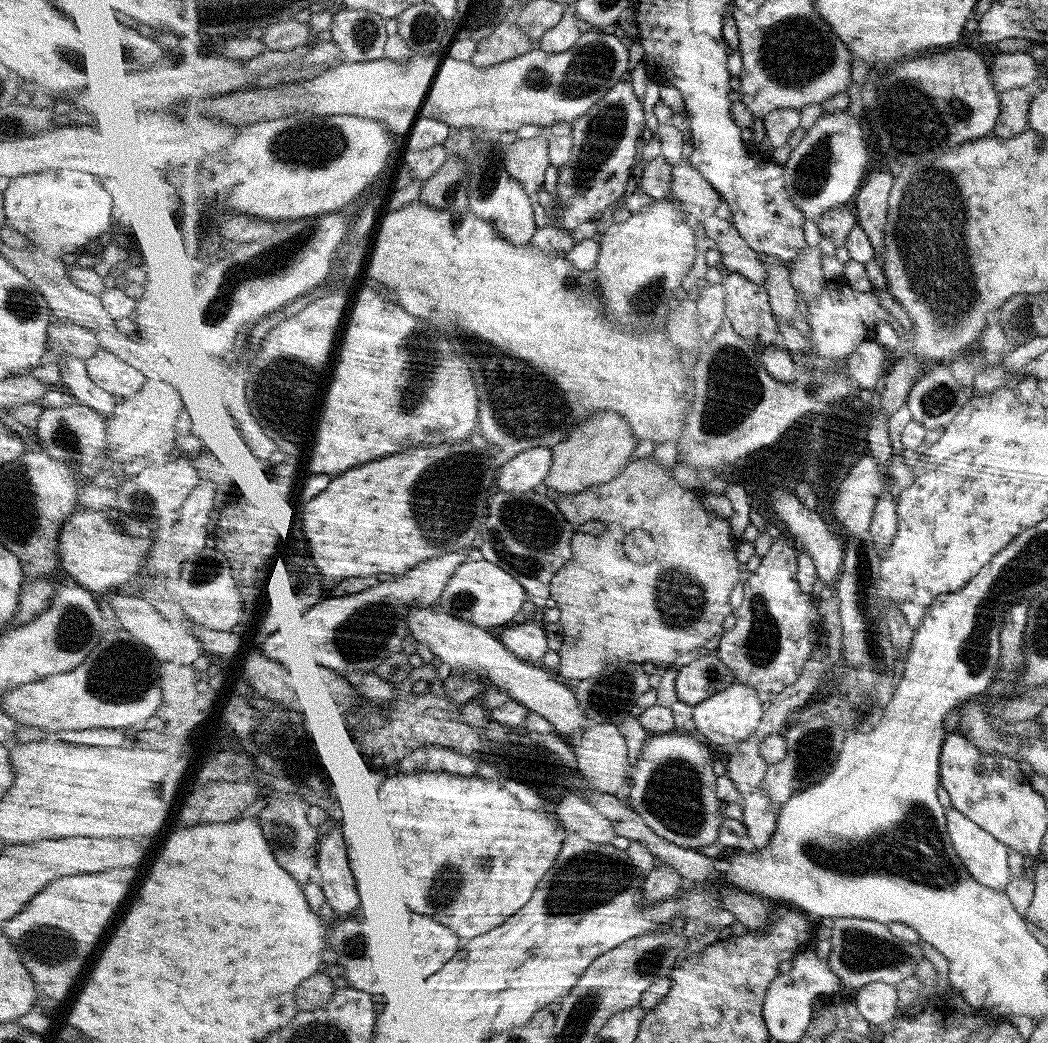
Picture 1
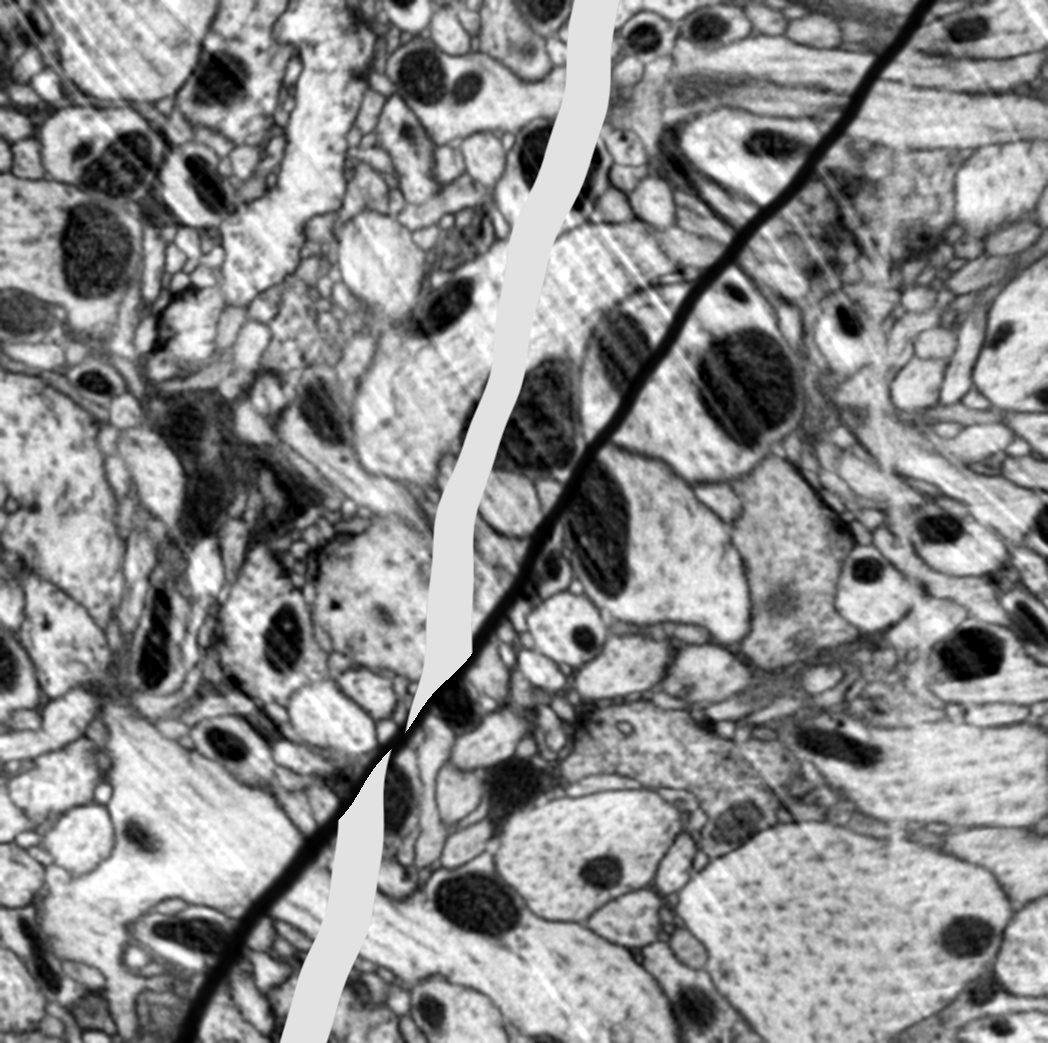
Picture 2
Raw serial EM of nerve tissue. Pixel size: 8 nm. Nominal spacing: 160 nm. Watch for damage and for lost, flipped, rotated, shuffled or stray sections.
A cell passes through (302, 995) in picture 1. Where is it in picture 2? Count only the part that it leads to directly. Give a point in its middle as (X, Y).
(688, 950)

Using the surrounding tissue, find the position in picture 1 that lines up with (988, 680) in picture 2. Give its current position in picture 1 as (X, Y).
(108, 701)

